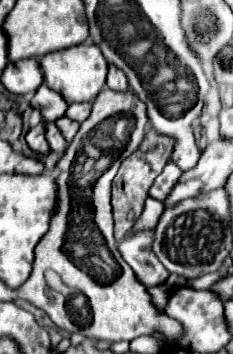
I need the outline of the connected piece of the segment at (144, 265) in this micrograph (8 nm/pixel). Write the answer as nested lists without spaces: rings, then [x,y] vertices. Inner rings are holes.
[[[154,228],[142,230],[142,232],[128,232],[122,242],[118,242],[120,256],[128,262],[128,266],[134,270],[136,278],[144,286],[156,286],[164,284],[170,272],[156,260],[156,254],[152,252],[152,236]]]

